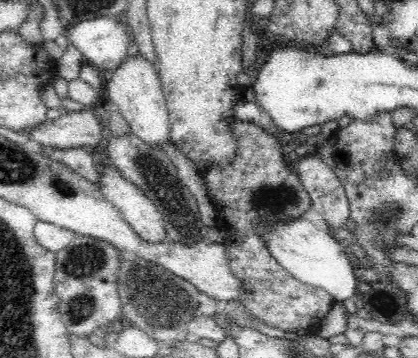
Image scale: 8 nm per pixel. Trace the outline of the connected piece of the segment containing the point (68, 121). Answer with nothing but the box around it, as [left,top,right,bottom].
[22,107,102,150]

